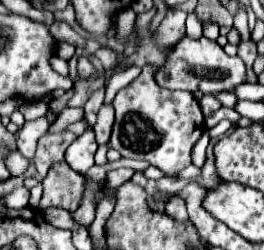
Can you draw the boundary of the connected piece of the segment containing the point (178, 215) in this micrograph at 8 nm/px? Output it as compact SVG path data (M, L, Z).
M174 196L168 204L166 204L166 214L174 216L176 220L188 220L188 212L186 212L186 200L182 200L180 196Z

